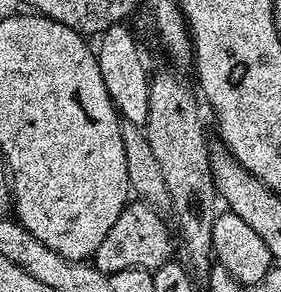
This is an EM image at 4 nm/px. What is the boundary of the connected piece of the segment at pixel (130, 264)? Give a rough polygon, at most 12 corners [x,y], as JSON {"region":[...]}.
{"region":[[129,201],[98,244],[106,275],[155,271],[173,257],[165,219]]}

